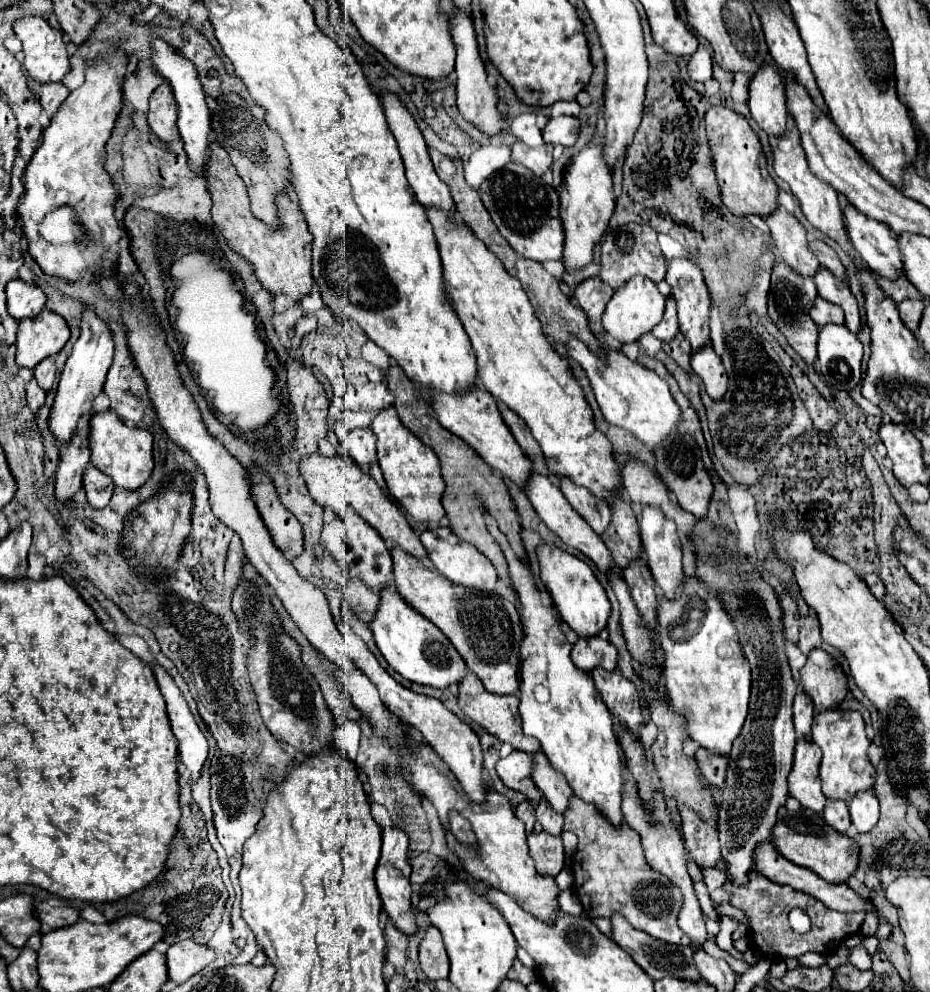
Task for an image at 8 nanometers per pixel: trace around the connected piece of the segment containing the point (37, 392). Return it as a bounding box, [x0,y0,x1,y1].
[27,379,45,413]

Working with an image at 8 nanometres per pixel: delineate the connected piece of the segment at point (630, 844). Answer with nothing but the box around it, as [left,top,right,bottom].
[563,797,689,945]

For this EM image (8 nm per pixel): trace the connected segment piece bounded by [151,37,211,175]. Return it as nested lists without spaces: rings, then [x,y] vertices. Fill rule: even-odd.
[[[151,37],[151,61],[157,67],[157,71],[167,79],[167,83],[173,87],[175,93],[175,101],[179,107],[179,133],[181,139],[185,143],[185,151],[189,155],[189,167],[201,175],[203,167],[205,167],[205,157],[207,157],[207,147],[211,143],[209,133],[211,133],[211,115],[209,115],[209,107],[205,103],[205,93],[203,87],[199,85],[199,77],[195,73],[195,65],[191,65],[191,61],[187,61],[187,57],[175,53],[175,49],[171,49],[171,45],[167,45],[167,41],[159,41],[159,37]]]

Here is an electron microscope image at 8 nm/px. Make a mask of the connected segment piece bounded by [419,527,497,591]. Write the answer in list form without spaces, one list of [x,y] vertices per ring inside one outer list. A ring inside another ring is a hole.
[[[441,527],[437,531],[423,531],[423,535],[419,537],[423,547],[427,549],[429,561],[433,563],[433,567],[447,577],[449,581],[453,581],[455,585],[463,585],[463,587],[473,587],[473,589],[487,589],[493,591],[495,583],[497,583],[497,573],[495,567],[491,565],[491,561],[487,561],[487,557],[483,557],[483,553],[479,553],[473,545],[461,541],[457,535],[451,533],[449,527]]]

